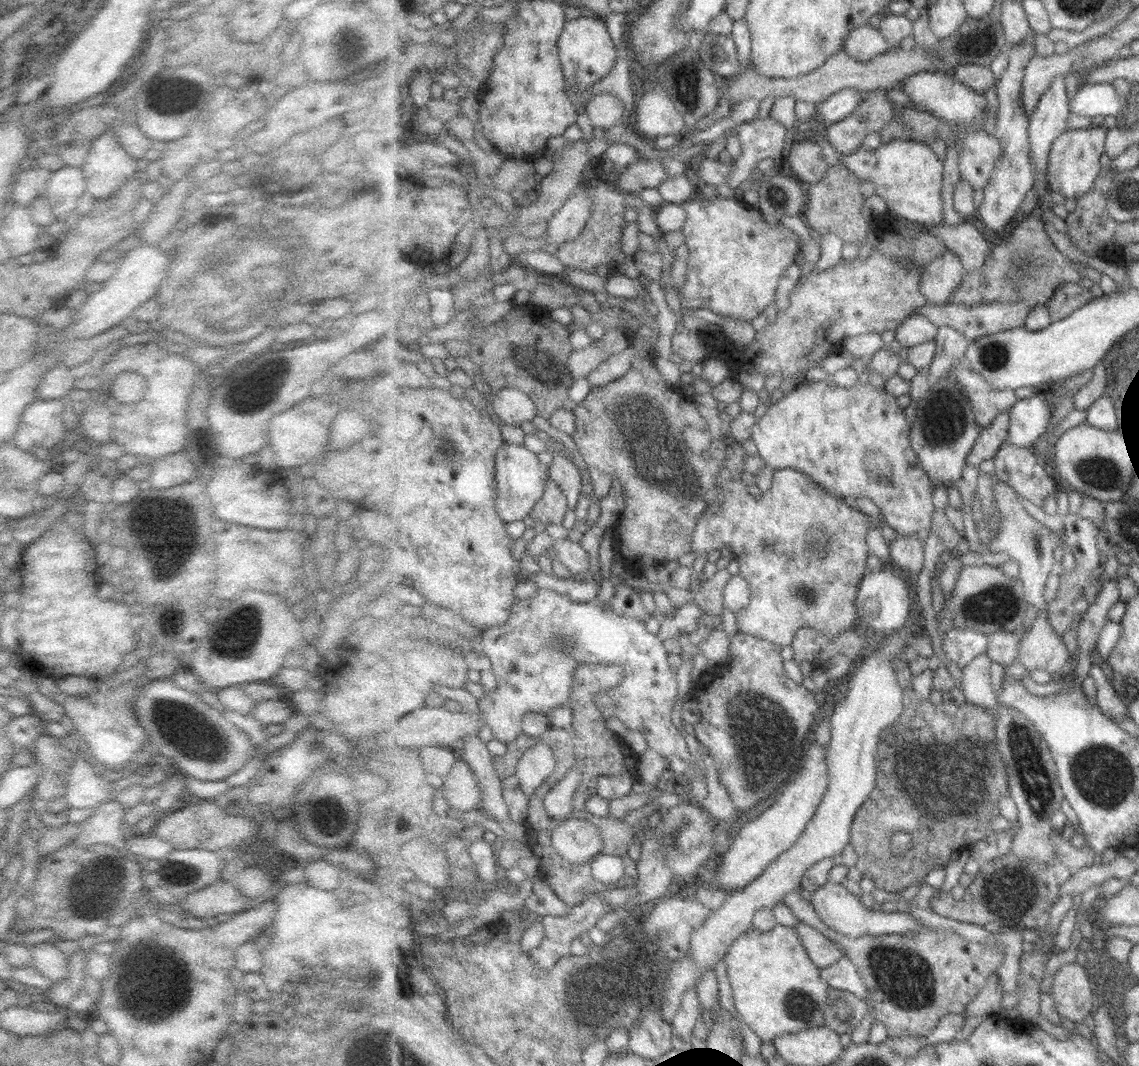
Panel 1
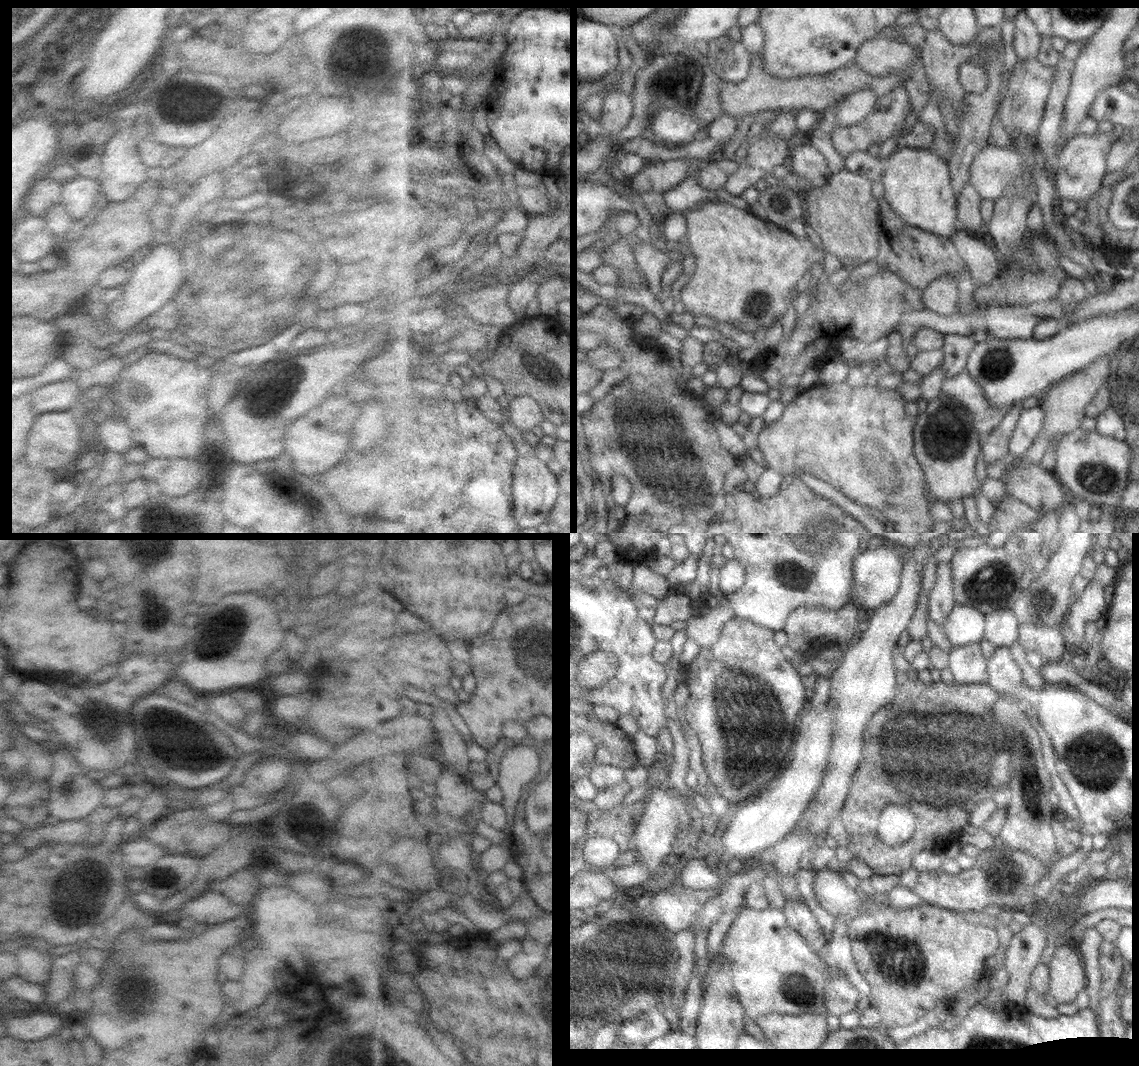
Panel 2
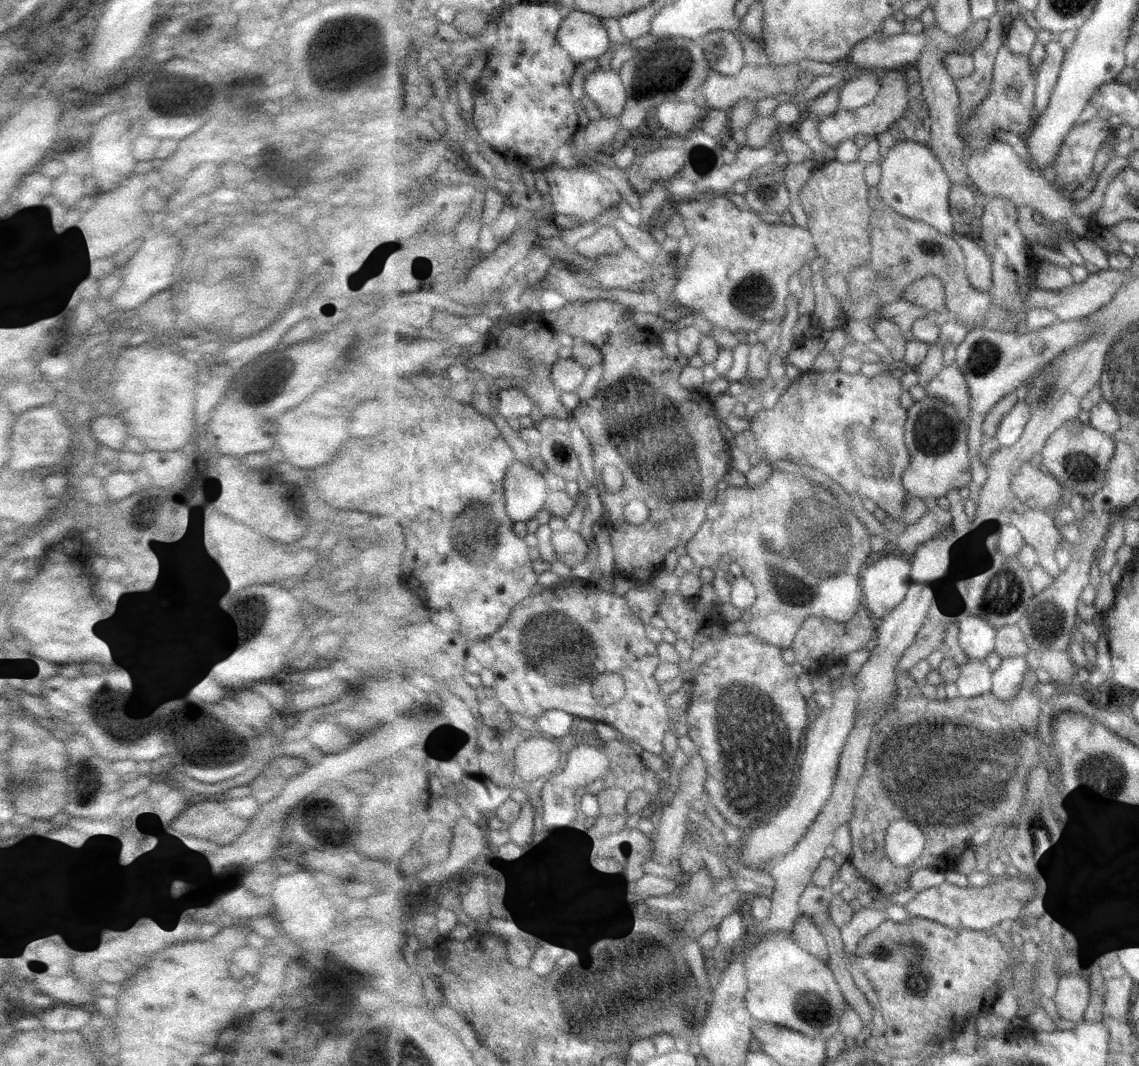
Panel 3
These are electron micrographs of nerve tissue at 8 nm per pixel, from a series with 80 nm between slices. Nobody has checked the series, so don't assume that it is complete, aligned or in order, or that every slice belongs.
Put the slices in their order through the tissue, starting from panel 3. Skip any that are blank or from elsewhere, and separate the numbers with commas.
3, 2, 1

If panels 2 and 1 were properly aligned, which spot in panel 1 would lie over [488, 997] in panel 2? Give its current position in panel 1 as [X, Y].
[506, 991]

